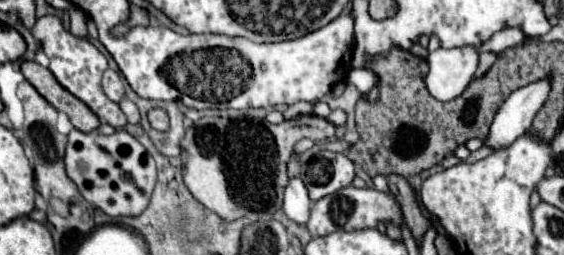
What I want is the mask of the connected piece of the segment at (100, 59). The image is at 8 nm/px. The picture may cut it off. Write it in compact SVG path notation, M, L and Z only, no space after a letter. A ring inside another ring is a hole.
M42 16L36 20L36 24L32 26L32 36L38 38L42 52L50 58L50 72L56 76L56 80L70 92L74 94L78 100L82 100L84 104L88 104L88 108L100 118L102 124L110 124L114 126L116 130L124 128L126 126L126 116L128 116L128 122L132 124L138 124L140 122L140 112L138 112L138 106L130 100L130 110L120 110L116 102L112 102L104 92L102 92L102 86L100 86L100 78L104 74L104 70L108 68L108 62L104 58L104 54L94 46L90 44L86 38L76 38L72 36L68 30L64 30L62 26L62 20L58 16Z

